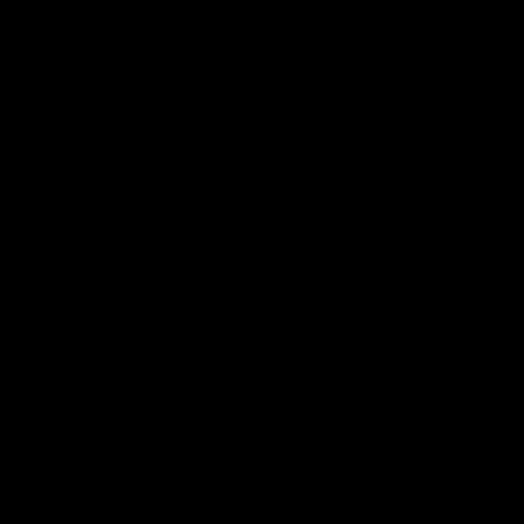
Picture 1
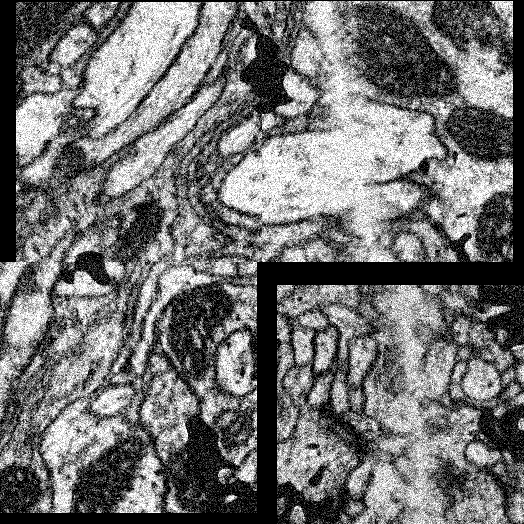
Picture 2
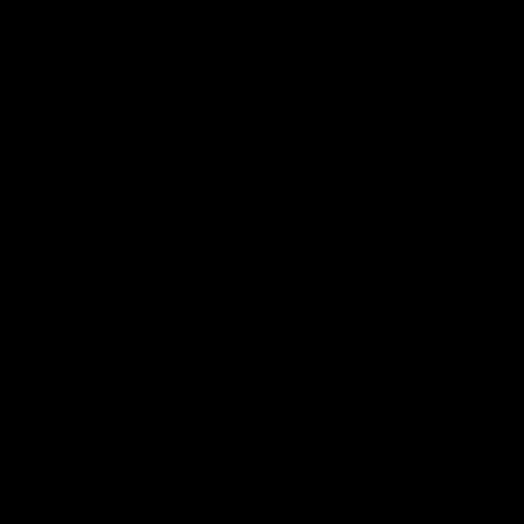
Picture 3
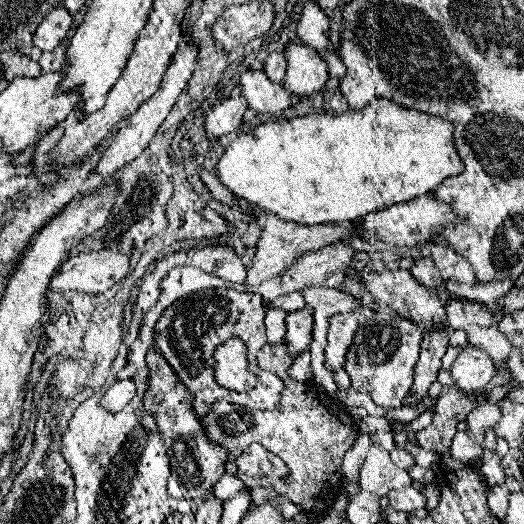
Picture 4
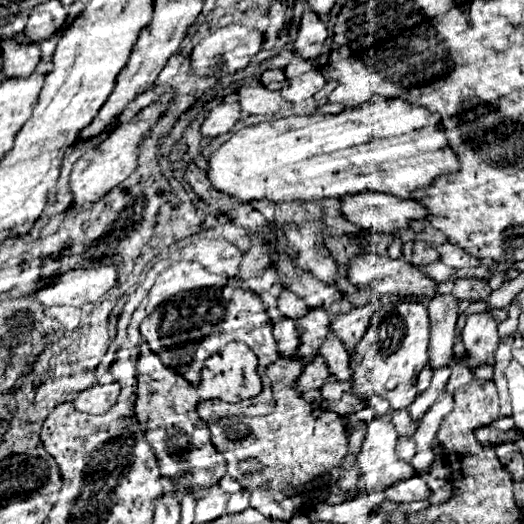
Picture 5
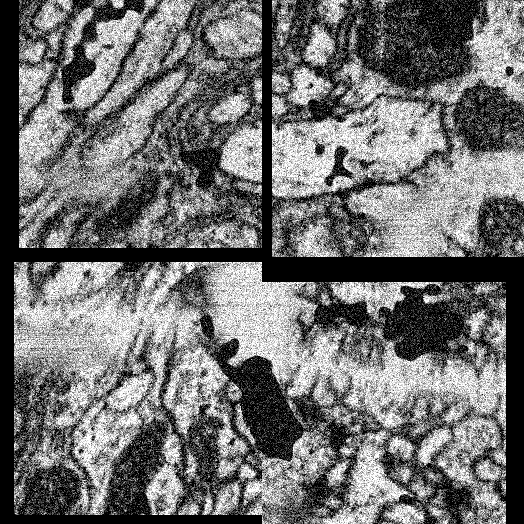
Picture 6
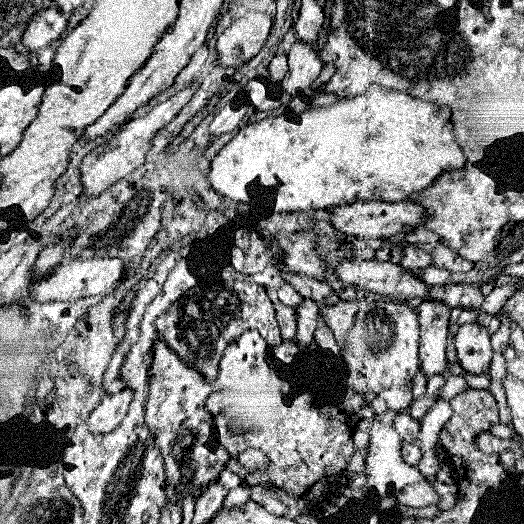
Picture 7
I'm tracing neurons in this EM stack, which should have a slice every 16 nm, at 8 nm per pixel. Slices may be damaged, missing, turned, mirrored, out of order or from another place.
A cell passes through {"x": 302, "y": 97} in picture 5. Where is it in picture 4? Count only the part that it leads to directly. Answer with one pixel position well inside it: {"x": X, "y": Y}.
{"x": 306, "y": 70}

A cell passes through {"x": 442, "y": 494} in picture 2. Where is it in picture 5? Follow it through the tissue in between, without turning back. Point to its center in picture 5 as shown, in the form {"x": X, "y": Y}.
{"x": 441, "y": 489}

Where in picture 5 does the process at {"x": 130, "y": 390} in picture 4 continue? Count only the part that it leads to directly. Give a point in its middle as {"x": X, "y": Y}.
{"x": 95, "y": 400}

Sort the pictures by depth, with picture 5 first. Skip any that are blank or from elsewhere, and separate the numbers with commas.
5, 7, 6, 2, 4

